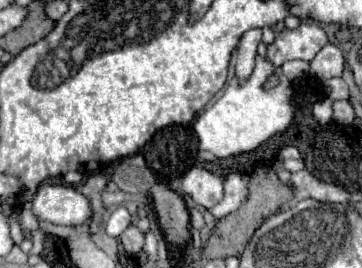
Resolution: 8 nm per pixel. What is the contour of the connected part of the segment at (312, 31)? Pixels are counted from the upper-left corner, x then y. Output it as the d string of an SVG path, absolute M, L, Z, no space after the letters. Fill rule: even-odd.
M302 22L296 30L282 30L274 44L268 46L266 60L282 66L294 58L314 58L322 46L328 44L326 32L316 22Z

